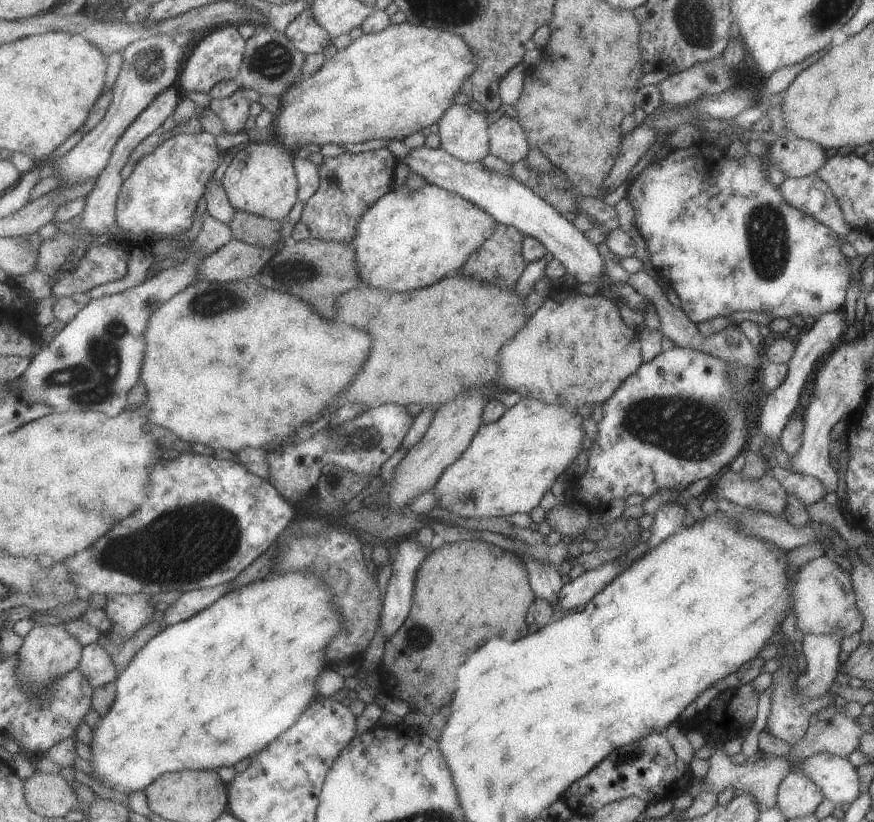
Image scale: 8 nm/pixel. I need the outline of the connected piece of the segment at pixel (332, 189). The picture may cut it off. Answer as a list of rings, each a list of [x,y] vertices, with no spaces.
[[[388,147],[365,153],[345,151],[340,156],[324,158],[320,163],[320,190],[305,204],[302,215],[302,221],[309,227],[312,236],[328,242],[354,242],[364,213],[395,189],[399,162]]]

